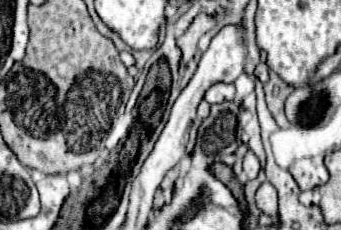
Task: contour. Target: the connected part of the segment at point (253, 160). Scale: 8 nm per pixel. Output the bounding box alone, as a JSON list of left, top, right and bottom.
[243,150,261,180]

